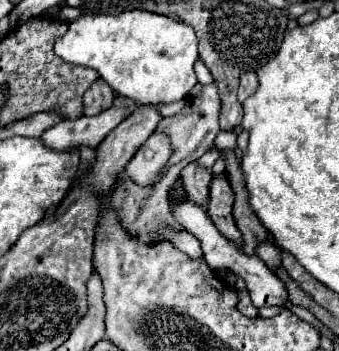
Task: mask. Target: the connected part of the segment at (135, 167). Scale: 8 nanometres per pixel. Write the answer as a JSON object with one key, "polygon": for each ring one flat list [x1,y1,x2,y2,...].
{"polygon":[[153,133,135,153,135,157,127,163,125,173,141,187,147,187,155,175,159,175,161,167,165,167,171,157,171,145,165,135]]}

